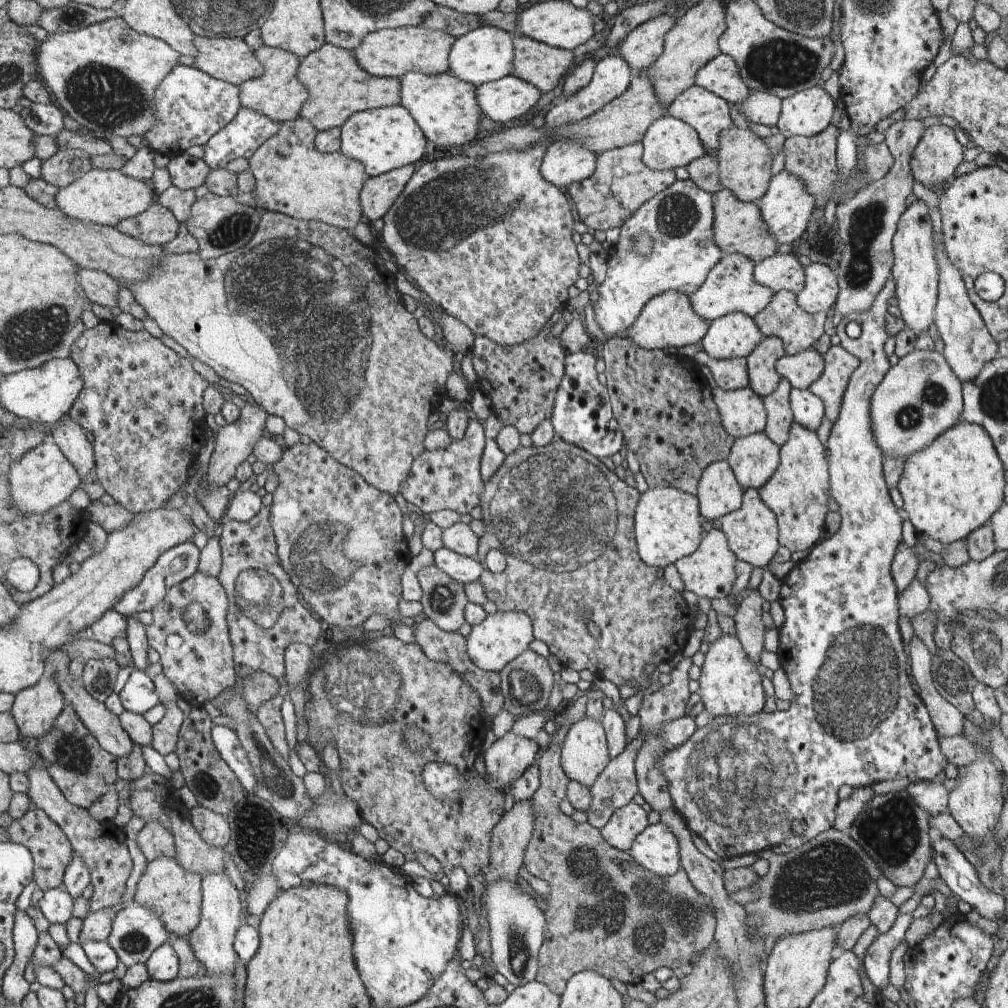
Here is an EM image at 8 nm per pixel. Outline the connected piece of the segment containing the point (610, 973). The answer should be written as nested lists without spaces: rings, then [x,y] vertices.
[[[552,736],[551,740],[548,744],[547,750],[544,753],[541,753],[540,758],[537,760],[537,766],[540,773],[540,782],[539,782],[539,788],[537,788],[537,791],[533,794],[531,801],[531,806],[534,808],[534,829],[533,833],[530,835],[530,840],[527,846],[525,846],[524,854],[529,854],[531,850],[559,850],[559,852],[547,852],[549,856],[553,856],[553,854],[559,854],[559,856],[555,856],[555,858],[559,858],[559,860],[563,860],[565,864],[561,864],[561,866],[539,866],[539,868],[543,868],[543,870],[539,870],[541,872],[541,880],[546,881],[549,887],[549,894],[547,896],[542,897],[541,895],[538,896],[539,898],[543,898],[545,904],[547,905],[547,908],[543,910],[543,914],[546,918],[546,935],[545,935],[545,941],[542,943],[541,949],[538,951],[538,969],[537,969],[537,977],[534,979],[534,981],[539,983],[545,983],[547,987],[550,988],[551,991],[554,992],[554,994],[561,995],[563,993],[563,990],[566,989],[566,983],[570,981],[572,977],[576,973],[579,973],[581,971],[594,971],[597,972],[597,974],[602,975],[604,978],[611,978],[611,980],[619,980],[619,982],[622,982],[624,985],[626,984],[640,984],[642,982],[642,978],[646,976],[649,973],[654,972],[655,970],[658,970],[662,967],[668,968],[668,969],[682,969],[685,970],[690,964],[692,959],[697,953],[701,953],[704,951],[712,942],[714,937],[714,930],[717,928],[717,920],[714,918],[714,911],[711,907],[707,906],[708,900],[701,895],[698,891],[695,891],[695,888],[693,884],[690,883],[690,880],[687,879],[687,876],[685,875],[685,872],[683,872],[682,869],[678,870],[678,873],[668,876],[658,876],[655,874],[651,874],[650,871],[645,870],[645,868],[642,868],[639,866],[637,862],[631,856],[625,852],[625,851],[619,851],[618,849],[615,849],[614,847],[611,847],[609,843],[606,842],[605,839],[601,836],[601,831],[599,829],[595,829],[594,827],[591,827],[589,823],[581,823],[581,824],[575,824],[571,818],[565,816],[561,810],[559,810],[559,802],[562,800],[563,796],[566,795],[566,786],[569,784],[569,779],[566,776],[566,772],[562,770],[562,764],[561,764],[561,751],[559,744],[555,742],[555,737]]]

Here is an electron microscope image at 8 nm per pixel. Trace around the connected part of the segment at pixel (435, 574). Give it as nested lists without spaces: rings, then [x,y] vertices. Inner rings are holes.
[[[434,565],[421,568],[416,580],[422,593],[419,602],[427,619],[443,631],[458,631],[464,624],[463,608],[468,603],[463,585]]]

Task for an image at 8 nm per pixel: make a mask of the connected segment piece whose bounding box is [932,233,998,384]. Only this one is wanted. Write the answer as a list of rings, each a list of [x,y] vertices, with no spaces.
[[[933,233],[934,255],[938,266],[938,293],[934,308],[934,321],[938,337],[942,340],[942,355],[961,384],[969,382],[983,365],[998,356],[998,343],[991,338],[973,303],[969,300],[959,271],[949,262],[944,250],[938,246]]]

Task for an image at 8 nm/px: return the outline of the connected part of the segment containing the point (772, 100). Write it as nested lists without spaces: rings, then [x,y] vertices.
[[[751,91],[745,100],[735,103],[734,107],[747,118],[747,122],[770,127],[777,122],[780,104],[781,99],[777,96],[760,91]]]

